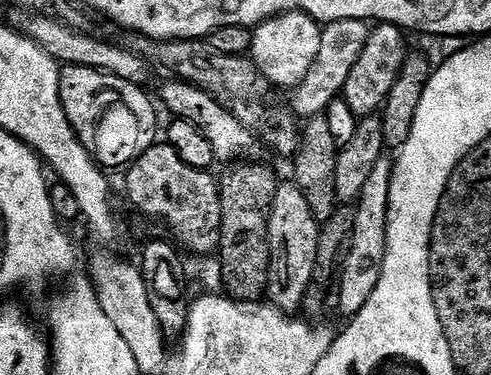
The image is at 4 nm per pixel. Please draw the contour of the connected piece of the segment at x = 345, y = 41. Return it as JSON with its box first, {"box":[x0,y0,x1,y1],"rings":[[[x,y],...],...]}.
{"box":[292,19,371,119],"rings":[[[340,19],[331,21],[322,30],[320,51],[316,51],[314,66],[304,75],[304,79],[292,90],[292,108],[294,116],[299,119],[317,117],[325,114],[327,107],[339,100],[344,83],[348,83],[348,75],[352,67],[356,67],[356,59],[360,59],[360,51],[364,51],[364,43],[368,43],[371,26],[356,19]]]}

